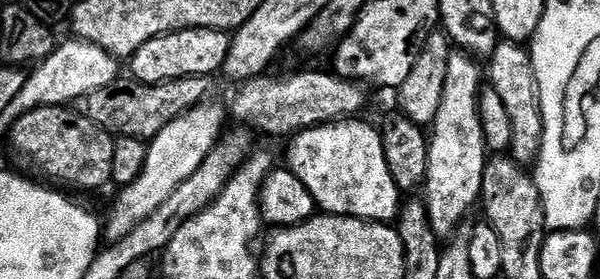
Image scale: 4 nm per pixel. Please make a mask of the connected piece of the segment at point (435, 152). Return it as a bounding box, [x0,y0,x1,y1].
[423,49,487,241]

